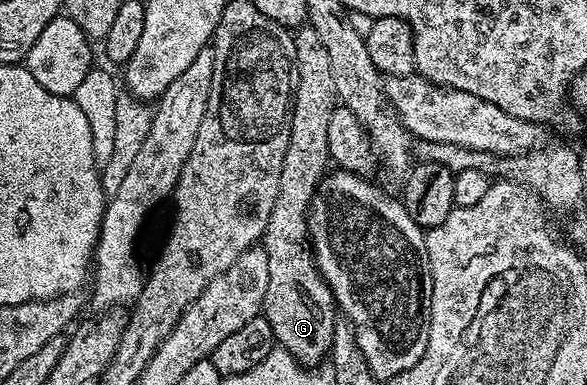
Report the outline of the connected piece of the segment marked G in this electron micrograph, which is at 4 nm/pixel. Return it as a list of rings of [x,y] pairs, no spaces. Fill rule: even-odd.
[[[303,24],[293,31],[293,36],[296,77],[288,152],[284,152],[284,168],[280,168],[276,204],[272,204],[272,216],[268,216],[266,230],[260,239],[268,256],[268,292],[264,292],[262,314],[272,328],[275,343],[288,351],[301,366],[310,368],[329,355],[336,321],[334,294],[318,271],[310,248],[306,217],[310,201],[328,170],[328,120],[332,120],[332,112],[339,100],[328,48],[324,48],[320,35],[310,25]]]

